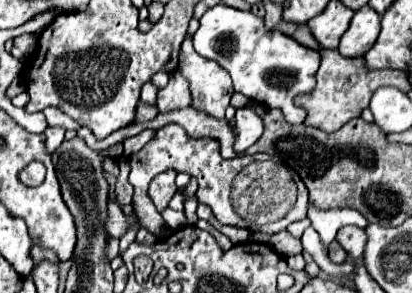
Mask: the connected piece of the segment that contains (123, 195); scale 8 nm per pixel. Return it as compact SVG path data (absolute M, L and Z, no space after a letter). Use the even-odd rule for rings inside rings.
M122 157L120 159L120 175L118 175L118 183L114 187L114 195L116 195L116 201L120 205L132 205L132 195L134 195L134 187L130 185L128 181L128 157Z

